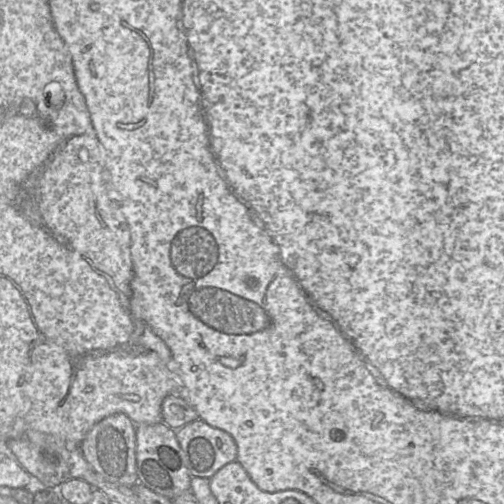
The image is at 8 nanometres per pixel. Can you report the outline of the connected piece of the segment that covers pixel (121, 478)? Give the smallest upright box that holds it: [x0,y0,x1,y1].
[80,414,138,487]

